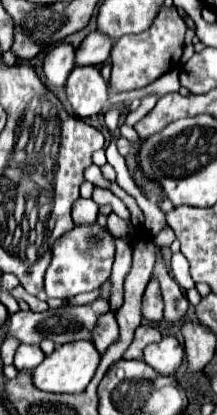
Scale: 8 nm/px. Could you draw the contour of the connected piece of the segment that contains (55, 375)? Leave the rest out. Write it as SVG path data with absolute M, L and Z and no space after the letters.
M89 340L57 346L35 370L33 384L43 392L83 392L91 382L101 354Z

